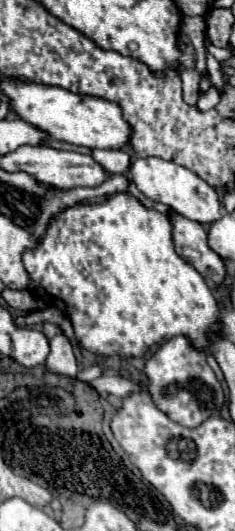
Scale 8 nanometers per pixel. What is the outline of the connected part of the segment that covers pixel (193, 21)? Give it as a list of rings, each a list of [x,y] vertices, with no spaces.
[[[186,16],[182,20],[182,32],[192,40],[198,60],[196,70],[200,72],[200,92],[206,92],[210,88],[210,80],[204,78],[206,72],[206,50],[204,50],[204,36],[206,36],[206,24],[202,16]]]

